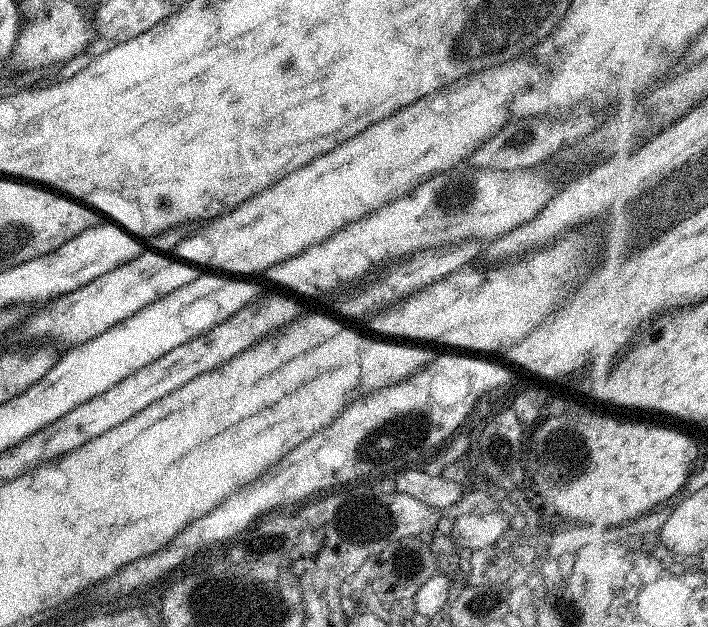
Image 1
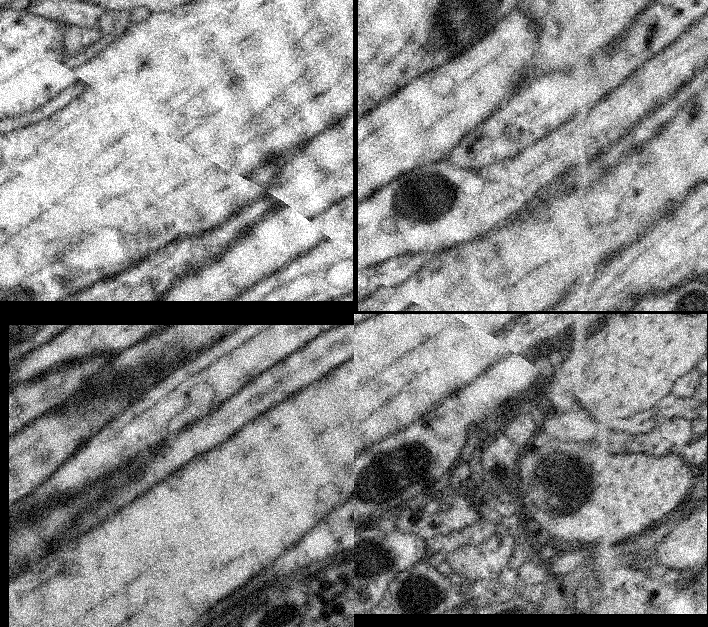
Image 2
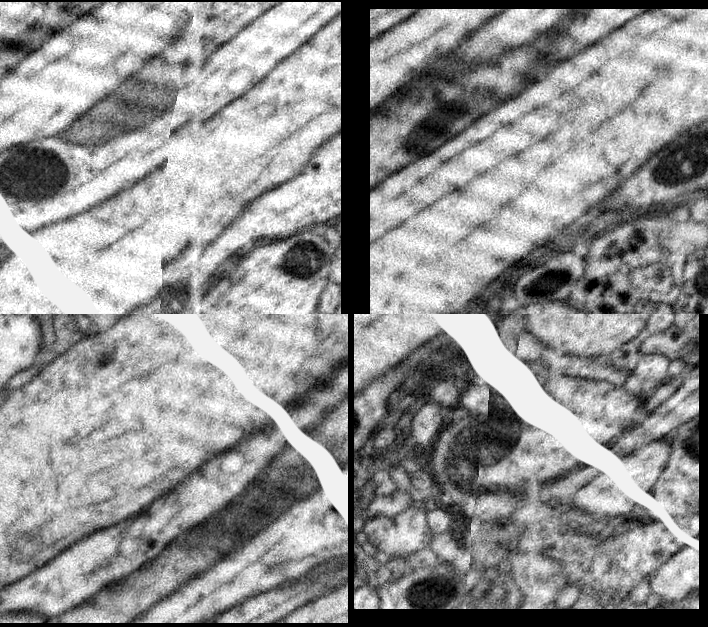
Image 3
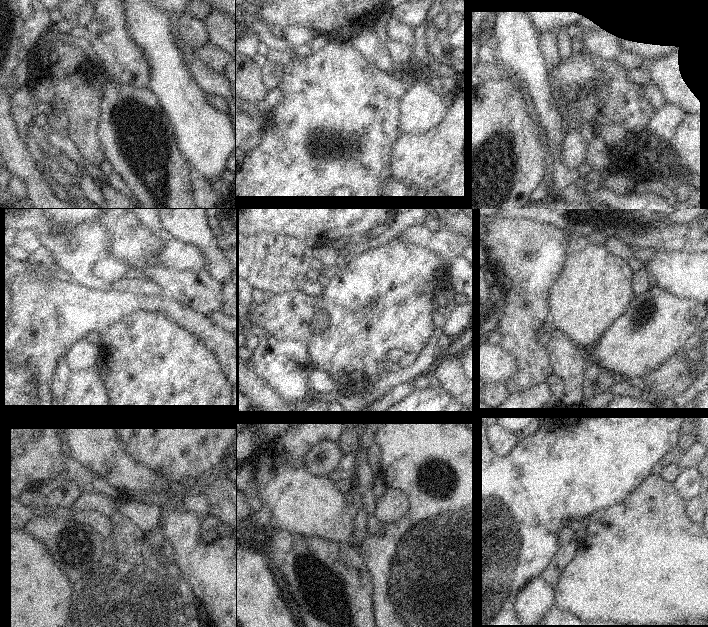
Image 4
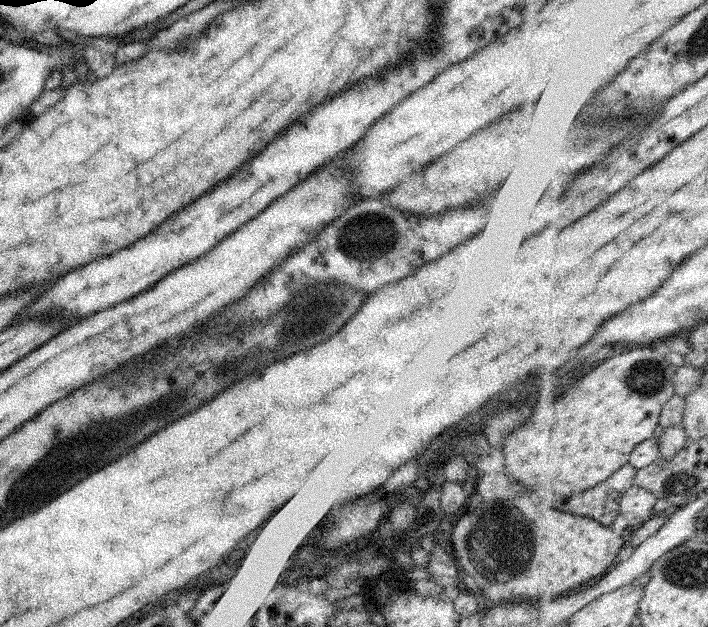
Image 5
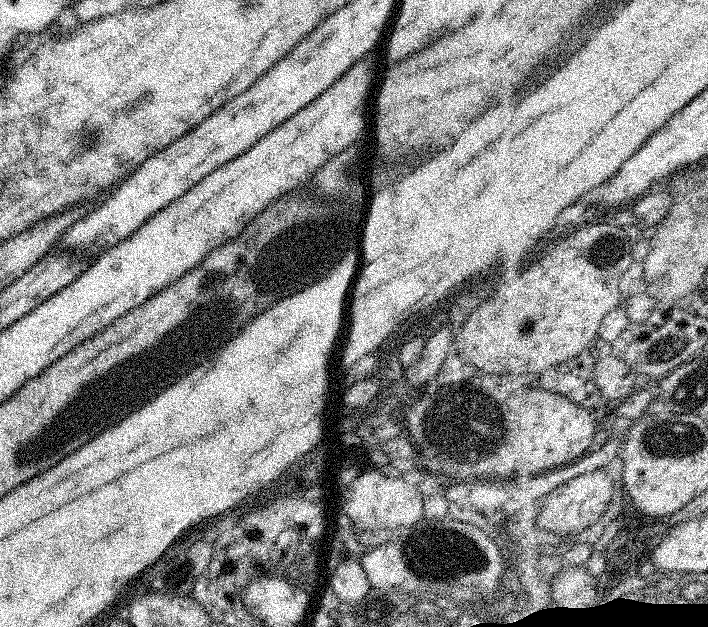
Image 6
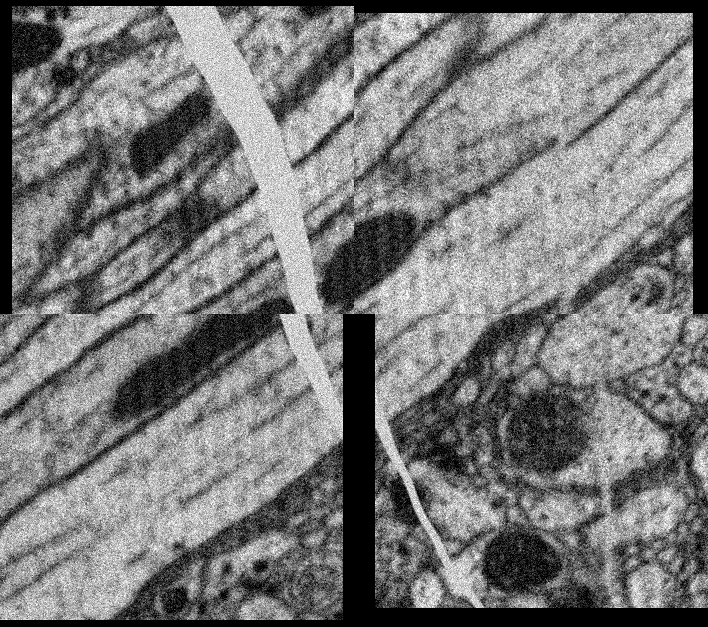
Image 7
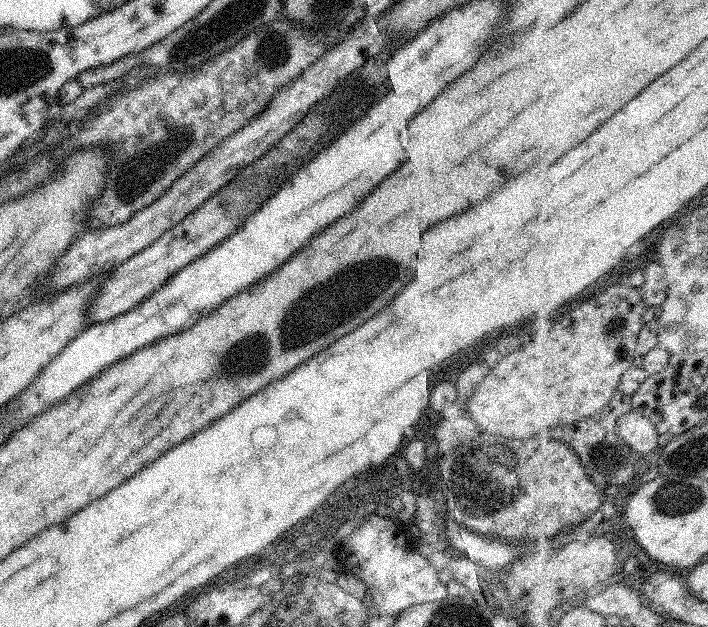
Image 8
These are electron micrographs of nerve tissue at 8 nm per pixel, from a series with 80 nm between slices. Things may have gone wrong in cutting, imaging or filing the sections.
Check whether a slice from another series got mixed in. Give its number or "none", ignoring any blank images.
4

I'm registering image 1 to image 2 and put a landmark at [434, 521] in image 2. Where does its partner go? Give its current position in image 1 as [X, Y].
[430, 486]

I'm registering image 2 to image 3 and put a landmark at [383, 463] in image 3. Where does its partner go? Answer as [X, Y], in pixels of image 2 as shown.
[459, 491]

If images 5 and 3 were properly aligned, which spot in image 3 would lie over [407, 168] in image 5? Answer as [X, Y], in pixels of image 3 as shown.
[68, 105]

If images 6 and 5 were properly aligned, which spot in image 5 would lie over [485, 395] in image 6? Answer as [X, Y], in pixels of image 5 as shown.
[518, 515]

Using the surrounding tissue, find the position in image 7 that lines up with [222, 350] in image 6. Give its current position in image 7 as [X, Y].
[247, 345]

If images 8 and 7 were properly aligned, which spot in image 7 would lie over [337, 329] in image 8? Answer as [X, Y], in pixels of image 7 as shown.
[355, 289]

